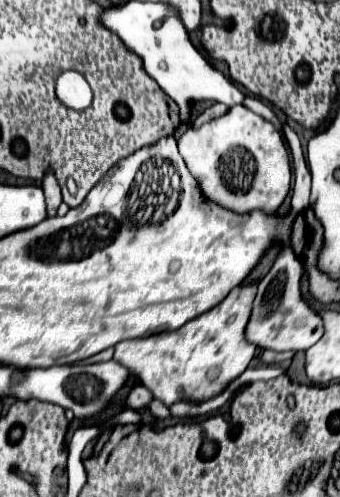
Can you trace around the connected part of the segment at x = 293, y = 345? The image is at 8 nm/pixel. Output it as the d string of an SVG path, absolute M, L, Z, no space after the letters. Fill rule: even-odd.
M283 248L277 256L269 274L259 282L257 296L253 300L253 310L249 324L245 328L245 338L259 346L261 350L275 350L275 352L299 352L311 348L323 336L323 322L321 318L303 302L299 294L299 282L305 274L301 260L289 250Z

